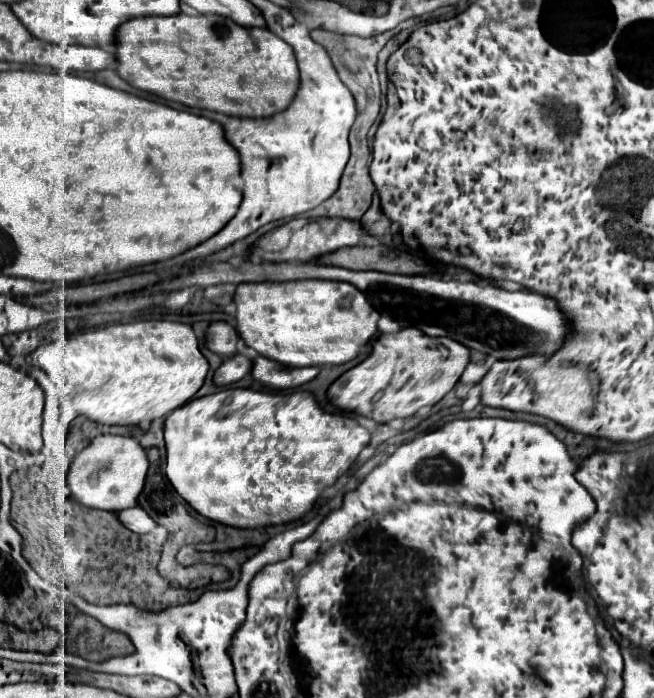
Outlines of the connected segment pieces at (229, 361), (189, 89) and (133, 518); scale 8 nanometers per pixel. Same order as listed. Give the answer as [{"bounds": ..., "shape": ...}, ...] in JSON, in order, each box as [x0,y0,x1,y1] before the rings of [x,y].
[{"bounds":[214,354,252,386],"shape":[[[244,354],[224,358],[222,366],[214,374],[214,384],[216,386],[228,386],[232,382],[238,382],[240,378],[244,378],[250,372],[250,368],[252,368],[252,360]]]},{"bounds":[114,14,298,118],"shape":[[[212,14],[144,16],[120,26],[114,40],[118,74],[134,88],[228,116],[264,118],[284,110],[298,90],[292,48],[268,28],[244,28]]]},{"bounds":[118,506,156,534],"shape":[[[134,506],[134,508],[126,508],[122,512],[118,512],[118,520],[132,532],[136,534],[148,534],[156,528],[156,522],[140,508],[140,506]]]}]

